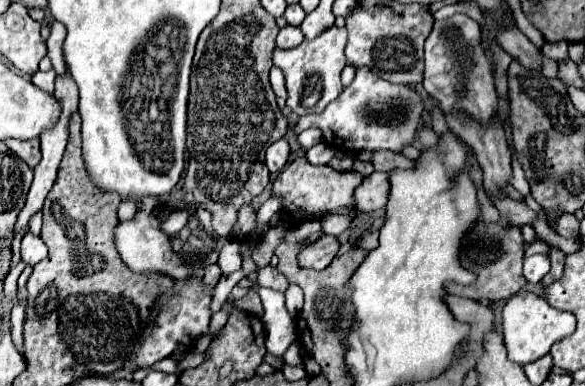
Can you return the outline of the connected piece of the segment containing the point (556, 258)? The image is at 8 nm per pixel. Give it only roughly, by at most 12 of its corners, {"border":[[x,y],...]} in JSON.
{"border":[[555,245],[549,247],[551,271],[541,283],[551,283],[563,273],[563,253]]}

